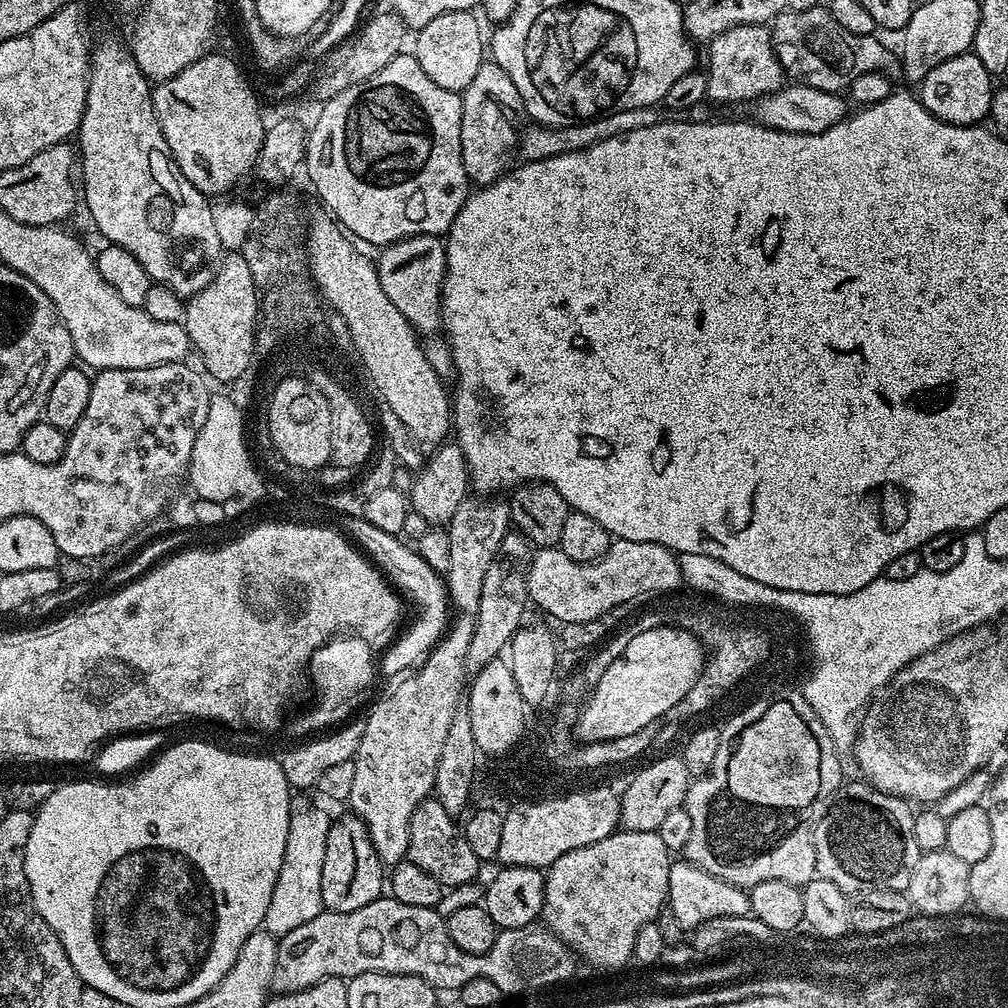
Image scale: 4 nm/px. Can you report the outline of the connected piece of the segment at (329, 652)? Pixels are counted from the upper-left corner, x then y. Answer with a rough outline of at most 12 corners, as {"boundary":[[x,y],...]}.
{"boundary":[[338,636],[312,653],[318,702],[291,722],[306,738],[344,722],[376,675],[369,641]]}

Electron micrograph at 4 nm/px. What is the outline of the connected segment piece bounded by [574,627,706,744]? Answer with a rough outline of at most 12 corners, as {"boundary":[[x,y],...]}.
{"boundary":[[650,629],[579,709],[584,744],[659,721],[694,686],[704,645]]}

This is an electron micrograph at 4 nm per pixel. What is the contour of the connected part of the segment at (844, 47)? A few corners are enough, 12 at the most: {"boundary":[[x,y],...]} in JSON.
{"boundary":[[827,7],[771,21],[789,77],[843,93],[887,69],[875,35],[850,34]]}

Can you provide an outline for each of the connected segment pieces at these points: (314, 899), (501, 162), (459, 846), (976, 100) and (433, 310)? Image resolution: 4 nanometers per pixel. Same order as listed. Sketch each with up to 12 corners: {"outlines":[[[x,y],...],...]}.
{"outlines":[[[293,799],[263,931],[277,938],[324,908],[333,817]],[[491,62],[462,94],[462,162],[473,185],[509,171],[524,103]],[[435,798],[410,822],[407,859],[448,890],[482,868]],[[975,54],[937,62],[918,98],[942,122],[988,116],[993,73]],[[411,236],[378,259],[382,290],[417,333],[444,322],[445,241]]]}

